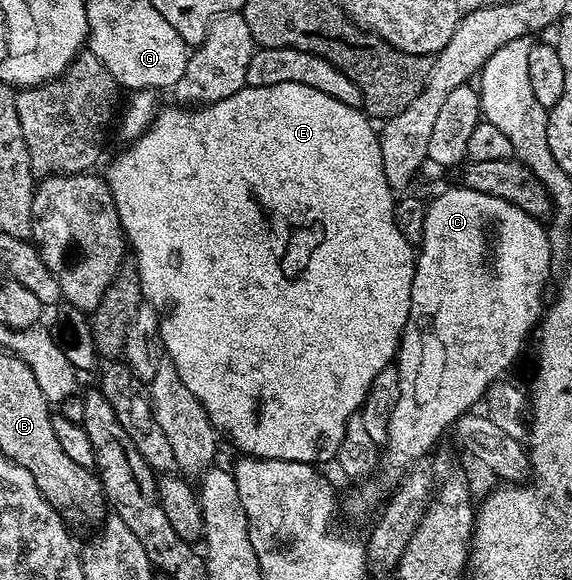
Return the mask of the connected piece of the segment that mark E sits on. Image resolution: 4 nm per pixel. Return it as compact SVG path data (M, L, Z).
M272 84L271 86L242 87L240 92L228 96L224 100L216 100L209 104L199 105L197 108L183 108L173 104L167 110L159 109L150 122L150 126L134 141L131 141L123 154L114 158L114 163L104 171L104 177L110 184L110 191L116 204L116 212L120 216L122 232L126 236L129 249L132 251L133 261L140 276L140 288L142 297L158 313L160 324L160 336L162 337L161 349L165 357L173 363L180 372L180 378L184 380L184 386L200 400L204 412L208 412L210 423L214 429L226 434L242 449L243 455L251 458L267 458L268 460L292 460L293 462L308 462L311 464L323 464L337 455L341 440L344 438L345 425L349 418L359 413L363 402L366 401L366 393L370 390L372 380L384 367L395 361L398 353L398 345L402 343L402 333L408 324L408 312L412 308L412 280L414 279L414 264L416 250L408 240L400 234L394 219L394 207L396 203L395 191L390 189L388 176L384 176L384 160L380 156L380 144L378 143L379 131L375 123L359 107L340 104L340 100L332 100L332 96L324 96L324 92L316 92L316 88L308 88L308 84Z

